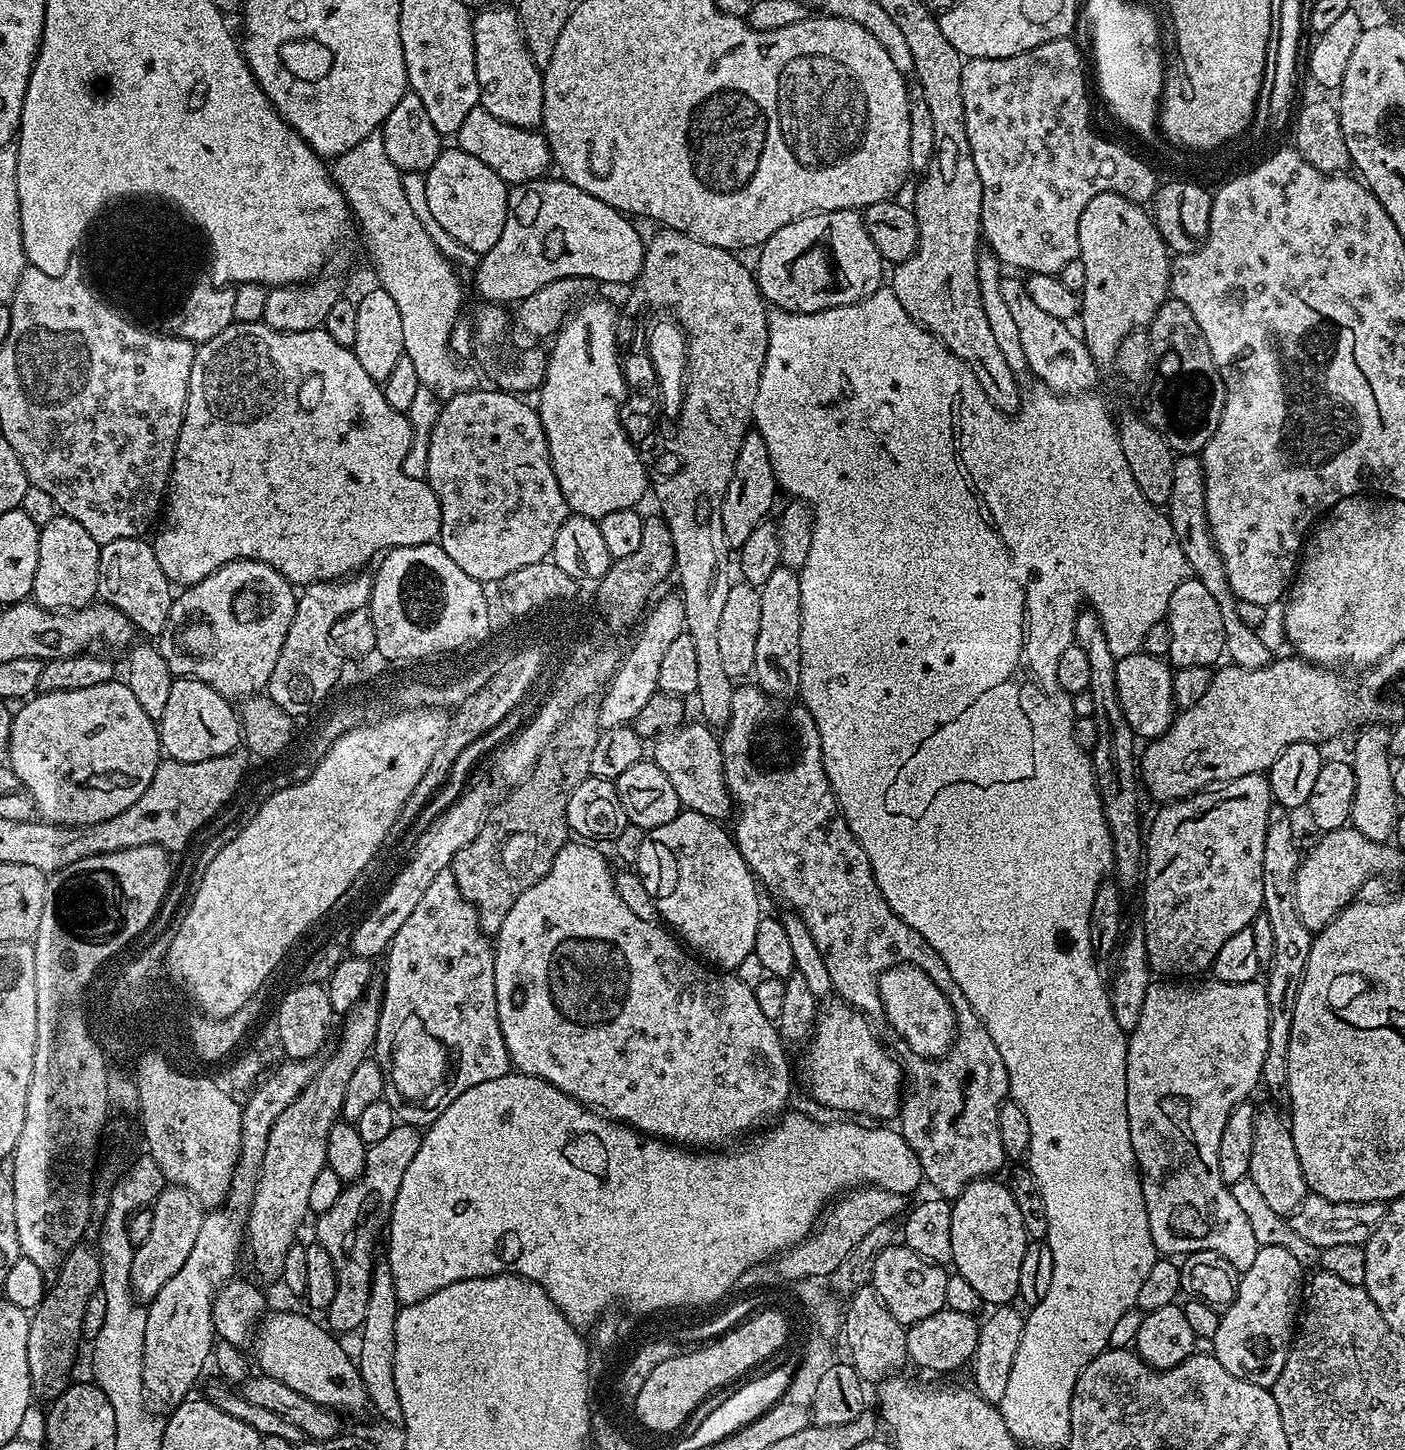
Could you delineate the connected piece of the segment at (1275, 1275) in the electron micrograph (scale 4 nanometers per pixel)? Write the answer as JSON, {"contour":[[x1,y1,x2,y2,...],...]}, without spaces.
{"contour":[[1264,1246,1258,1250,1258,1255,1254,1258,1254,1266,1250,1266,1250,1270,1246,1270,1239,1277,1236,1286,1236,1301,1234,1301,1230,1308,1223,1309,1220,1317,1220,1325,1218,1326,1218,1334,1213,1338,1216,1360,1222,1362,1222,1366,1226,1366,1226,1370,1230,1370,1230,1374,1234,1374,1234,1378,1245,1380,1246,1382,1254,1382,1258,1386,1266,1389,1271,1389,1272,1384,1278,1382,1278,1374,1282,1374,1282,1366,1286,1366,1288,1349,1292,1347,1294,1329,1298,1324,1298,1309,1302,1304,1302,1292,1300,1296,1300,1275,1302,1275,1302,1269,1297,1259,1294,1258,1294,1254,1290,1254,1289,1250,1284,1250,1280,1246]]}

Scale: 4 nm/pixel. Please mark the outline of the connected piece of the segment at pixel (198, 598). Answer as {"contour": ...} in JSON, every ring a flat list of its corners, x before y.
{"contour":[[231,560,214,570,214,574,202,578,202,582,189,584,181,592,184,593,173,599,170,618,166,618,166,626,158,637,160,653,166,658,173,677,206,682,206,686,233,702,263,693,270,674,274,674,274,662,282,654,282,642,286,642,286,630,290,630,294,618,297,589,266,562]]}

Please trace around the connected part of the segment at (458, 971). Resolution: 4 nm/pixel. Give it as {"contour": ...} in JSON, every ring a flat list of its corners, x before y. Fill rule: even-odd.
{"contour":[[451,870,439,872,434,878,434,882,430,882,426,894,422,894,422,899,418,901,418,906,414,906,410,918,406,918,406,922,402,922,402,930,398,930,398,934,394,934,391,944,388,945,386,953,386,961,388,965,384,968,384,980,382,979,382,987,384,989,384,998,380,1002,380,1017,378,1018,378,1034,376,1035,376,1046,374,1049,374,1059,377,1064,387,1065,388,1055,392,1055,392,1072,390,1068,390,1084,397,1088,408,1101,403,1104,398,1098,392,1100,392,1109,396,1111,396,1119,401,1124,411,1124,413,1126,427,1126,433,1124,440,1112,446,1106,450,1106,450,1102,454,1102,454,1098,458,1098,458,1094,466,1094,466,1090,470,1090,470,1086,478,1086,478,1082,490,1082,490,1078,502,1078,507,1076,510,1071,510,1061,508,1059,508,1051,506,1050,506,1042,502,1038,502,1030,498,1022,498,1006,496,1005,496,987,494,986,494,958,496,950,493,941,487,932,480,928,480,919,476,913,476,908,466,898,462,898,462,894,458,890,458,882,454,882,454,874]]}

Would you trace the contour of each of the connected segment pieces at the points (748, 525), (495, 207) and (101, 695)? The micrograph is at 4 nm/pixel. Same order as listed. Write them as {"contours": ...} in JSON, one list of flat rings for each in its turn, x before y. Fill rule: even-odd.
{"contours":[[[750,430,738,450,734,474,722,502,722,534,729,549,739,550,742,542,750,538,752,531,769,519,768,511,776,500,776,492,778,493,778,485,770,454,766,450,766,442,762,442,759,432]],[[449,146,441,151,438,162,425,175,427,205,434,221,447,234,470,250,486,253,502,238,502,226,508,217,509,185,486,162,478,162,462,149]],[[113,678,113,680,106,682,102,686,89,686,87,690,42,692,25,699,17,708,20,709,15,709,12,718,7,763,10,765,12,772,18,774,18,778,22,780,26,790,36,800,36,812,47,823,73,825,106,822,106,818,114,818,118,814,122,814,122,810,134,806,134,802,138,802,138,798,142,798,142,790,146,790,146,786,150,786,150,778,154,778,154,770,158,770,162,759,160,730,157,721,152,720,150,714,146,714,146,710,142,710,138,698,134,698,134,694,130,694,127,683,120,681,119,684,119,679]]]}

